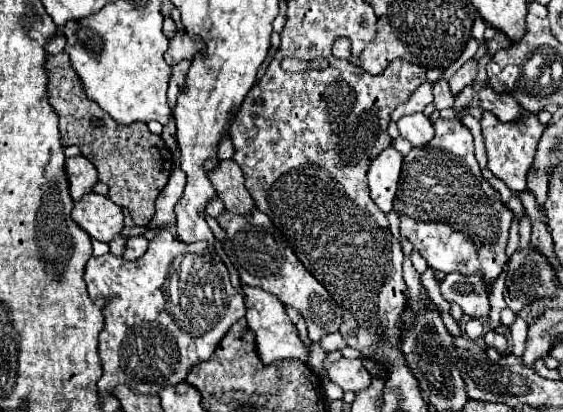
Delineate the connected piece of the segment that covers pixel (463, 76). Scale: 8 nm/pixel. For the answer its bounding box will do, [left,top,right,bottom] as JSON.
[449,59,479,95]

